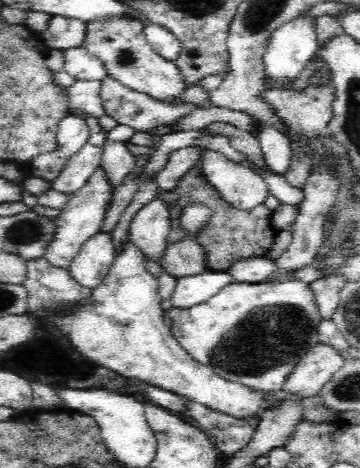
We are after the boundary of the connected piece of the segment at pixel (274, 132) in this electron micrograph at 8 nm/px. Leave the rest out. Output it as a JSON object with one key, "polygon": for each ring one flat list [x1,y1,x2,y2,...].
{"polygon":[[262,124,257,137,269,169,275,174,284,175,291,163,290,139,274,125,265,124]]}

